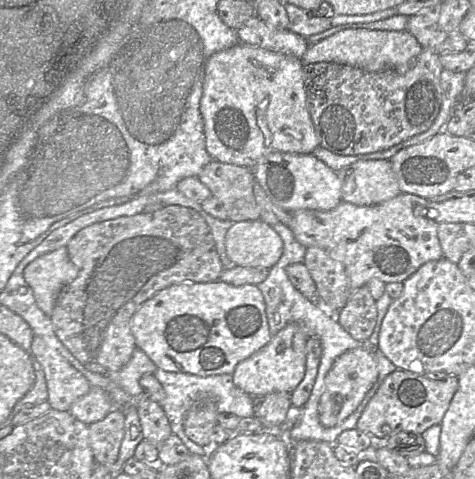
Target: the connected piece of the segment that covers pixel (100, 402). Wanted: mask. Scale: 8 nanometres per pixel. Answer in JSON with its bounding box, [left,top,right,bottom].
[69,387,113,425]

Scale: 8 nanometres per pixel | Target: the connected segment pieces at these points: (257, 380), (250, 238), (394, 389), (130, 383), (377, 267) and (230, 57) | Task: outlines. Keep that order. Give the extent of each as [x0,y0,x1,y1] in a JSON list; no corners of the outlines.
[[232,325,308,397],[225,219,283,270],[356,369,458,445],[100,347,158,397],[290,193,443,294],[200,43,320,167]]

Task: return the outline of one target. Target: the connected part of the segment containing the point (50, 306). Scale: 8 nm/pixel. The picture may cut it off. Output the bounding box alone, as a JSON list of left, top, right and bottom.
[24,246,78,317]

